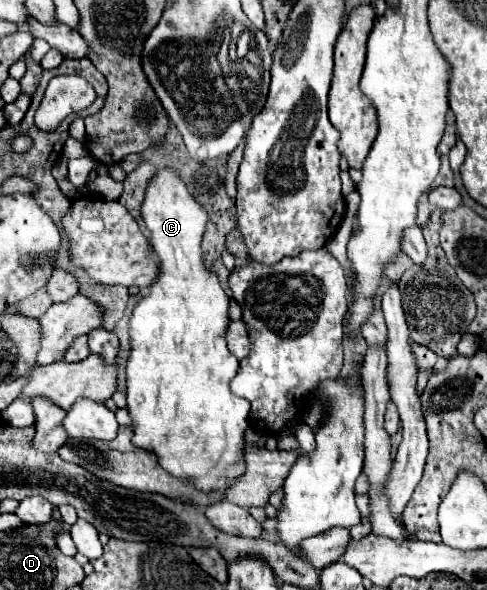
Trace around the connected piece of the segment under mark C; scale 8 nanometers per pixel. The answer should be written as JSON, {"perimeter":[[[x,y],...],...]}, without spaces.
{"perimeter":[[[164,168],[160,170],[148,184],[146,190],[146,200],[142,204],[142,222],[144,228],[148,232],[148,240],[154,248],[154,252],[160,258],[160,274],[156,278],[156,282],[150,286],[150,294],[144,296],[140,300],[140,304],[134,308],[134,314],[130,318],[130,338],[132,338],[132,348],[130,348],[130,356],[126,362],[126,382],[128,382],[128,414],[132,418],[132,426],[134,426],[134,444],[146,452],[154,452],[160,466],[170,472],[172,476],[180,478],[180,480],[188,480],[194,484],[194,488],[202,490],[202,492],[210,492],[210,490],[224,490],[230,484],[234,484],[242,472],[246,470],[244,460],[242,460],[242,452],[244,452],[244,432],[248,428],[248,412],[250,412],[250,404],[244,398],[238,398],[230,392],[230,380],[236,376],[236,368],[238,368],[238,360],[228,352],[226,348],[226,328],[228,328],[228,296],[224,294],[218,278],[202,264],[202,250],[200,250],[200,242],[206,230],[206,212],[204,208],[188,194],[186,186],[182,184],[182,180],[178,178],[178,174],[172,168]]]}

